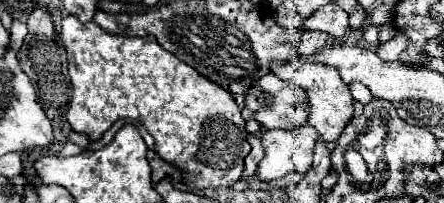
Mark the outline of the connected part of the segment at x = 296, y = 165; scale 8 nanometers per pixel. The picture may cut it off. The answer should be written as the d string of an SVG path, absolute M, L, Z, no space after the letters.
M301 125L291 131L265 131L261 135L261 145L265 157L257 167L257 177L261 181L273 181L289 171L307 173L313 161L313 149L319 133L311 125Z

